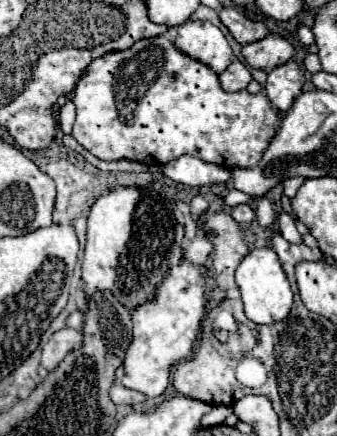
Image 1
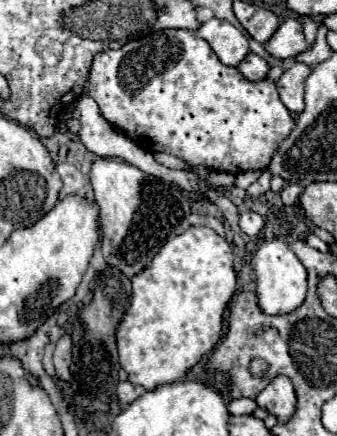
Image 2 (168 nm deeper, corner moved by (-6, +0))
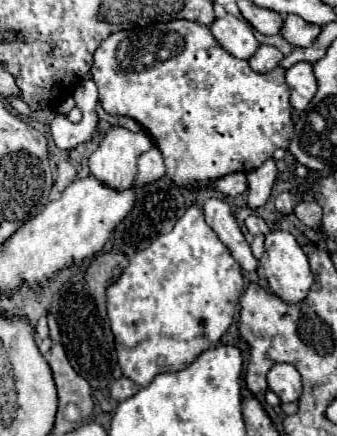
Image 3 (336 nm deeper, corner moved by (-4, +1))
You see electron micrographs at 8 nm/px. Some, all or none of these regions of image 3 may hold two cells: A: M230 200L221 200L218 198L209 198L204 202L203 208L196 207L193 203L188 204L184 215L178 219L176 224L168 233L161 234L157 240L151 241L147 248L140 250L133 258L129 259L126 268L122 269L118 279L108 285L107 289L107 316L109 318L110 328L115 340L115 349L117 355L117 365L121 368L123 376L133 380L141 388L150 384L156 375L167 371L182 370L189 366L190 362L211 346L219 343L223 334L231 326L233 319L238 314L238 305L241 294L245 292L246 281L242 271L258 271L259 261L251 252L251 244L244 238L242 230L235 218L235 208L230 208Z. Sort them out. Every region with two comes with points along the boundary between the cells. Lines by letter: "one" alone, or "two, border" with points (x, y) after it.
A: two, border (202, 208), (202, 214), (207, 225), (227, 247), (243, 270)

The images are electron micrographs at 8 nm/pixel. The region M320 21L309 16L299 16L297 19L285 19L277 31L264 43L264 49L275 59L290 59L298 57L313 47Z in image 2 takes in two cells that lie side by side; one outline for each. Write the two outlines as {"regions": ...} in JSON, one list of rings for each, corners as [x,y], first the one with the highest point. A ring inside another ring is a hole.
{"regions":[[[[299,16],[303,24],[303,33],[305,33],[305,40],[309,48],[313,47],[313,42],[316,40],[317,31],[319,29],[320,21],[309,16]]],[[[285,19],[282,21],[277,31],[264,43],[264,49],[275,59],[290,59],[298,57],[309,49],[303,33],[301,20]]]]}

